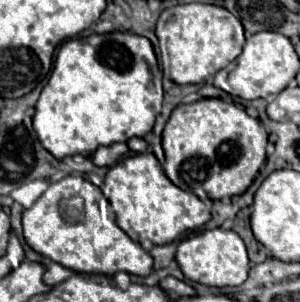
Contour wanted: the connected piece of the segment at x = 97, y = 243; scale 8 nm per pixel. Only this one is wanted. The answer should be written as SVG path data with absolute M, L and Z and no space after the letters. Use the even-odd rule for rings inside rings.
M65 176L59 182L49 184L41 198L23 212L23 236L25 242L41 256L83 274L105 274L113 276L117 272L127 272L135 276L149 276L153 270L153 258L133 242L116 223L116 216L110 202L103 196L101 187L91 184L81 176ZM81 196L85 200L85 218L77 224L67 224L59 212L61 198Z

